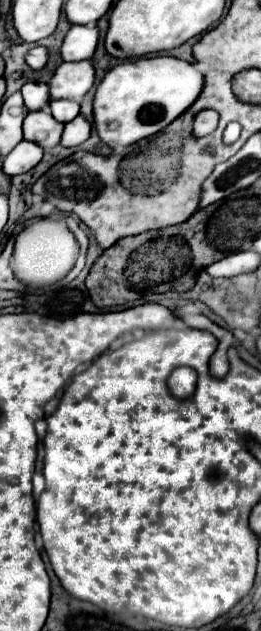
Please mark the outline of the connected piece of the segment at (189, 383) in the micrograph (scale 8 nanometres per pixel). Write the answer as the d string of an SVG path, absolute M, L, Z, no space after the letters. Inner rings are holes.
M177 368L167 380L171 394L175 394L177 398L189 398L195 392L195 384L197 384L197 372L191 368Z

